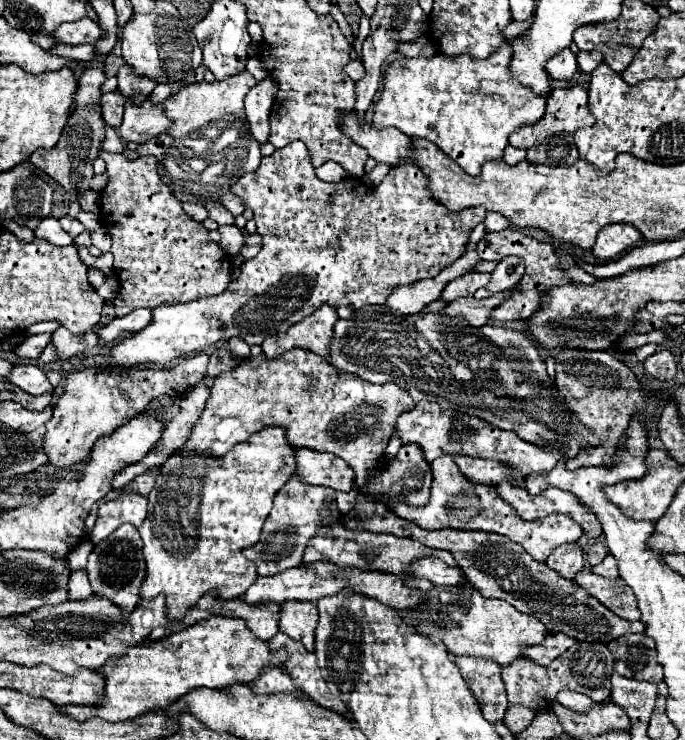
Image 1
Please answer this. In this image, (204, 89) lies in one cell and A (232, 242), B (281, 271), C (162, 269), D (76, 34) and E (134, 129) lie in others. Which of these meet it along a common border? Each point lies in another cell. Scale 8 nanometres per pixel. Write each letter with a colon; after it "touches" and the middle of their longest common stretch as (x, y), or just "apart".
A: touches (226, 224)
B: touches (245, 173)
C: touches (162, 178)
D: apart
E: touches (162, 132)

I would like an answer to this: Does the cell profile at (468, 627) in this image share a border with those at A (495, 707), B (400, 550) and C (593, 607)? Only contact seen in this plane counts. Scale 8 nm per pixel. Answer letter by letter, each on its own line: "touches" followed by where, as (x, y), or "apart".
A: touches (480, 657)
B: apart
C: touches (514, 607)

